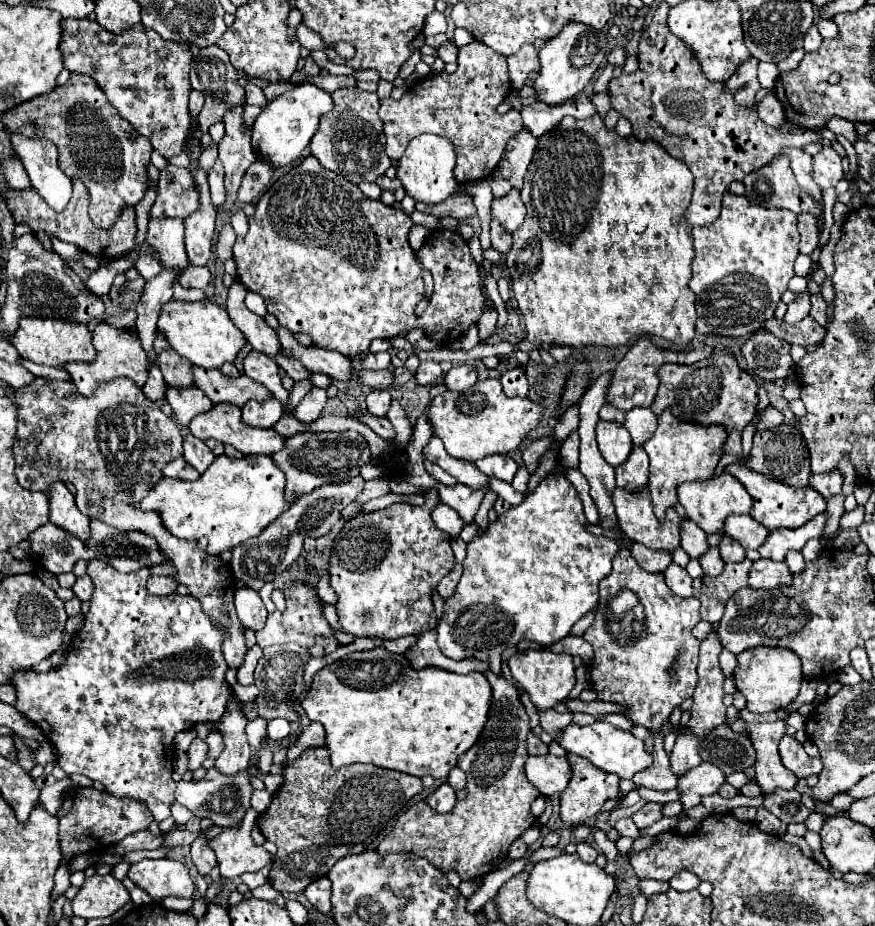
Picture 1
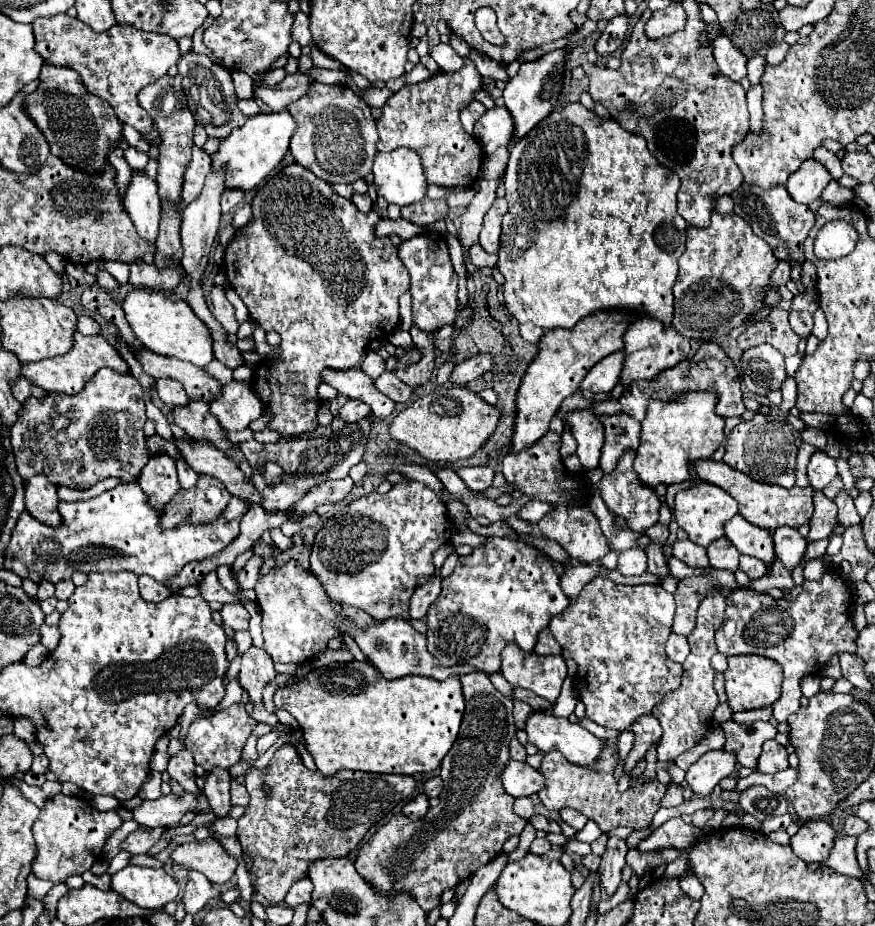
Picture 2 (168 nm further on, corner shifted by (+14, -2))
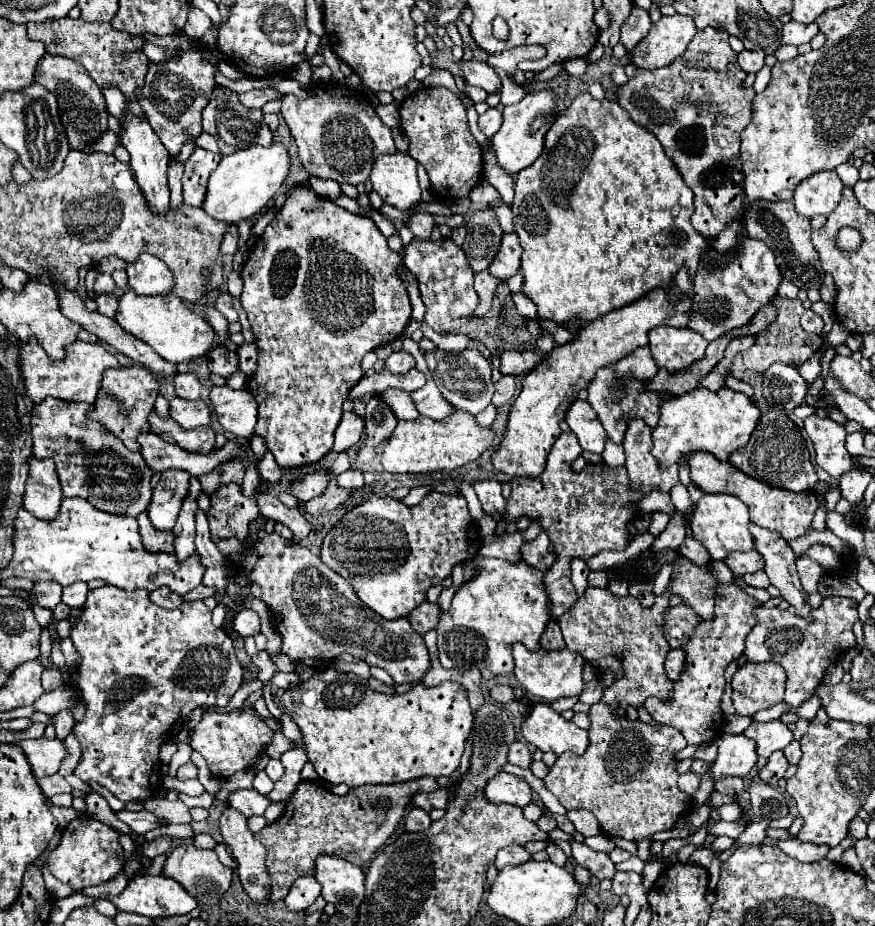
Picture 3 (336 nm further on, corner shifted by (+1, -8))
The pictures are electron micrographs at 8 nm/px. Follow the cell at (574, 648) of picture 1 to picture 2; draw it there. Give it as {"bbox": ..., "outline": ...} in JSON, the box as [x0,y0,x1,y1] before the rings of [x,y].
{"bbox":[535,628,563,656],"outline":[[[545,628],[545,632],[541,632],[541,636],[539,636],[539,640],[537,640],[535,652],[541,654],[541,656],[547,656],[547,654],[561,654],[563,648],[561,648],[561,644],[555,640],[555,636],[549,632],[549,628]]]}

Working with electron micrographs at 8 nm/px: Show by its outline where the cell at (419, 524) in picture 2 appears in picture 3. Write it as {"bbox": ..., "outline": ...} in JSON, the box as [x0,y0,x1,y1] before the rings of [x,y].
{"bbox":[320,492,480,620],"outline":[[[430,492],[414,508],[388,496],[372,496],[334,524],[322,542],[320,558],[350,580],[368,608],[386,620],[396,620],[408,616],[414,606],[426,600],[430,584],[442,584],[456,564],[470,560],[478,552],[480,538],[470,530],[478,528],[464,496]]]}

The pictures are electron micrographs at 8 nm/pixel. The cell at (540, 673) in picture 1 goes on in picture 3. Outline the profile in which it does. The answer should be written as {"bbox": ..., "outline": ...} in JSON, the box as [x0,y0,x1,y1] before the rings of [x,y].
{"bbox":[512,644,584,702],"outline":[[[514,644],[512,656],[516,662],[514,674],[516,674],[518,682],[522,684],[522,688],[528,690],[532,696],[544,700],[544,702],[554,702],[554,700],[566,698],[566,696],[578,696],[584,688],[584,682],[582,682],[584,658],[576,652],[570,652],[568,648],[552,650],[552,652],[546,652],[546,650],[530,652],[530,650],[526,650],[526,646]]]}

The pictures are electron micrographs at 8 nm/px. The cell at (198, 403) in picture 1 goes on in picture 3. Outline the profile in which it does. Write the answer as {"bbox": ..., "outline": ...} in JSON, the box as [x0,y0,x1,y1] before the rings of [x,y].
{"bbox":[174,372,200,400],"outline":[[[192,372],[176,374],[174,386],[176,386],[176,394],[184,400],[198,400],[200,398],[200,380]]]}

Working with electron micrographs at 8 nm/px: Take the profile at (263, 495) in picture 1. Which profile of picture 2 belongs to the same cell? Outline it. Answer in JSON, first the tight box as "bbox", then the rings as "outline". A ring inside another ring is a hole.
{"bbox":[3,482,241,584],"outline":[[[137,482],[119,484],[113,490],[107,490],[101,496],[95,496],[91,500],[59,502],[59,512],[61,512],[63,520],[61,520],[61,526],[57,526],[57,528],[51,528],[51,526],[45,526],[45,524],[33,520],[33,516],[29,516],[29,512],[23,512],[19,516],[17,526],[13,528],[13,534],[11,534],[11,542],[9,542],[7,552],[5,552],[5,564],[3,566],[7,570],[13,570],[21,578],[29,578],[37,584],[43,582],[43,580],[49,580],[49,582],[57,584],[59,580],[71,578],[71,574],[75,570],[79,570],[79,572],[121,572],[121,570],[129,570],[129,572],[135,572],[137,576],[147,574],[147,576],[151,576],[159,582],[167,582],[167,578],[177,574],[185,564],[205,560],[205,558],[221,552],[227,544],[231,544],[239,534],[239,522],[241,522],[241,516],[233,518],[233,520],[227,520],[227,518],[219,516],[211,522],[193,524],[189,520],[183,520],[181,524],[177,524],[173,528],[163,528],[161,520],[165,516],[165,506],[163,508],[151,506],[147,494],[141,490],[141,486]],[[87,546],[101,546],[101,548],[113,550],[113,554],[99,556],[99,560],[93,560],[89,556],[87,558],[81,558],[81,556],[77,558],[77,552],[81,548],[87,548]]]}

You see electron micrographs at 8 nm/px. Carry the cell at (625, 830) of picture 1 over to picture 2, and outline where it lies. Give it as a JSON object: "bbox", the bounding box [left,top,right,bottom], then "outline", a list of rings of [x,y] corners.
{"bbox":[601,836,627,896],"outline":[[[611,836],[605,854],[601,856],[601,886],[607,890],[609,896],[615,894],[617,886],[621,884],[621,868],[625,866],[625,856],[627,856],[627,844],[625,840]]]}

